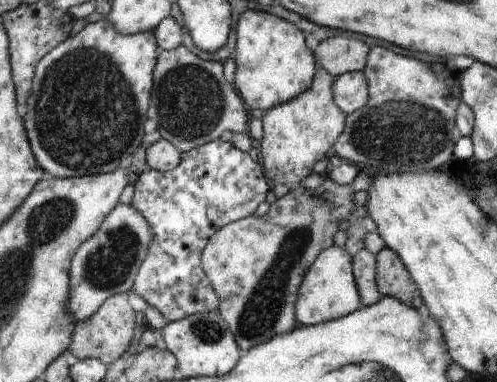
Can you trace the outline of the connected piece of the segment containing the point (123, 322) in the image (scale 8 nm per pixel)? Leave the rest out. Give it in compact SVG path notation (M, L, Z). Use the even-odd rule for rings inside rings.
M121 293L110 296L90 319L78 322L73 326L74 334L69 348L73 356L79 360L97 359L108 366L127 350L127 346L133 338L133 330L135 330L135 314L127 300L127 295L128 293Z

